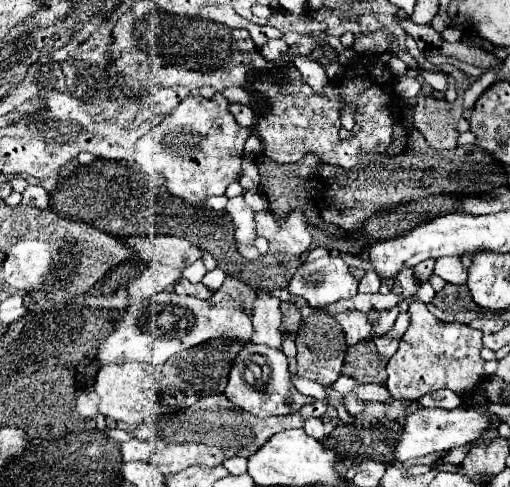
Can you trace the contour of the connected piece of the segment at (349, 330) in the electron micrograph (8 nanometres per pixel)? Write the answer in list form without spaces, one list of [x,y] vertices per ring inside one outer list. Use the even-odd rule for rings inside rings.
[[[358,310],[348,312],[348,314],[336,314],[336,320],[344,328],[344,336],[346,336],[348,346],[356,346],[358,342],[362,342],[370,336],[370,324],[368,324],[366,316]]]

